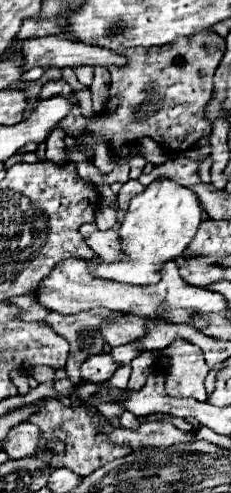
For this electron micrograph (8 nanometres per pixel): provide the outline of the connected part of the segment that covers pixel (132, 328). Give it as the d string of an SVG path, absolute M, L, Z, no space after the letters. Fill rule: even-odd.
M123 315L123 319L119 319L117 323L109 323L103 325L103 337L105 341L115 347L115 345L123 345L129 343L131 339L139 339L141 335L145 335L145 319L135 317L135 315Z

